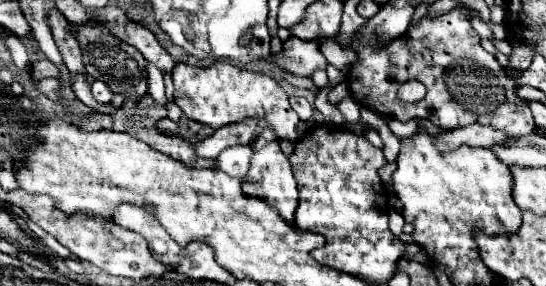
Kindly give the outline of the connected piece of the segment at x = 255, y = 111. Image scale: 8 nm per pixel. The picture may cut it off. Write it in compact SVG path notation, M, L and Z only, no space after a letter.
M217 62L211 68L177 64L173 68L173 84L175 84L175 94L173 94L175 104L183 110L183 114L189 120L201 122L217 130L227 124L255 118L261 122L261 126L275 130L279 140L299 142L299 134L297 134L299 116L291 108L285 90L265 74L239 70L225 62Z

